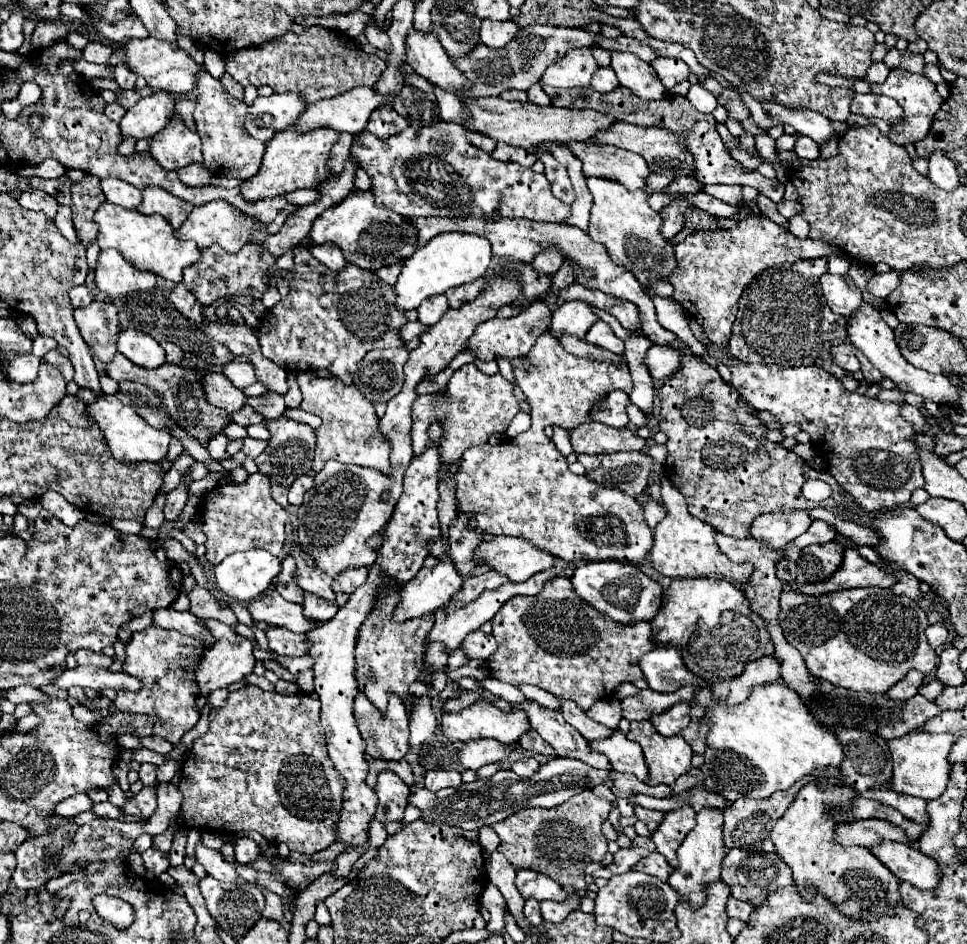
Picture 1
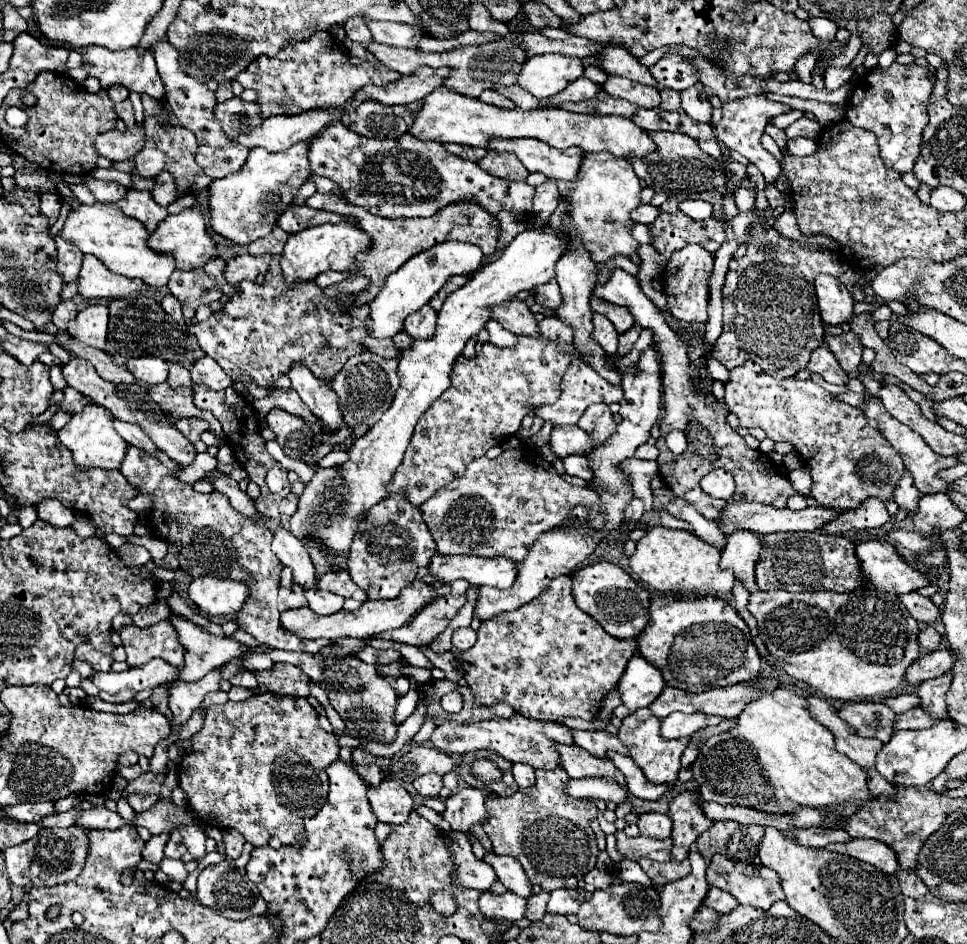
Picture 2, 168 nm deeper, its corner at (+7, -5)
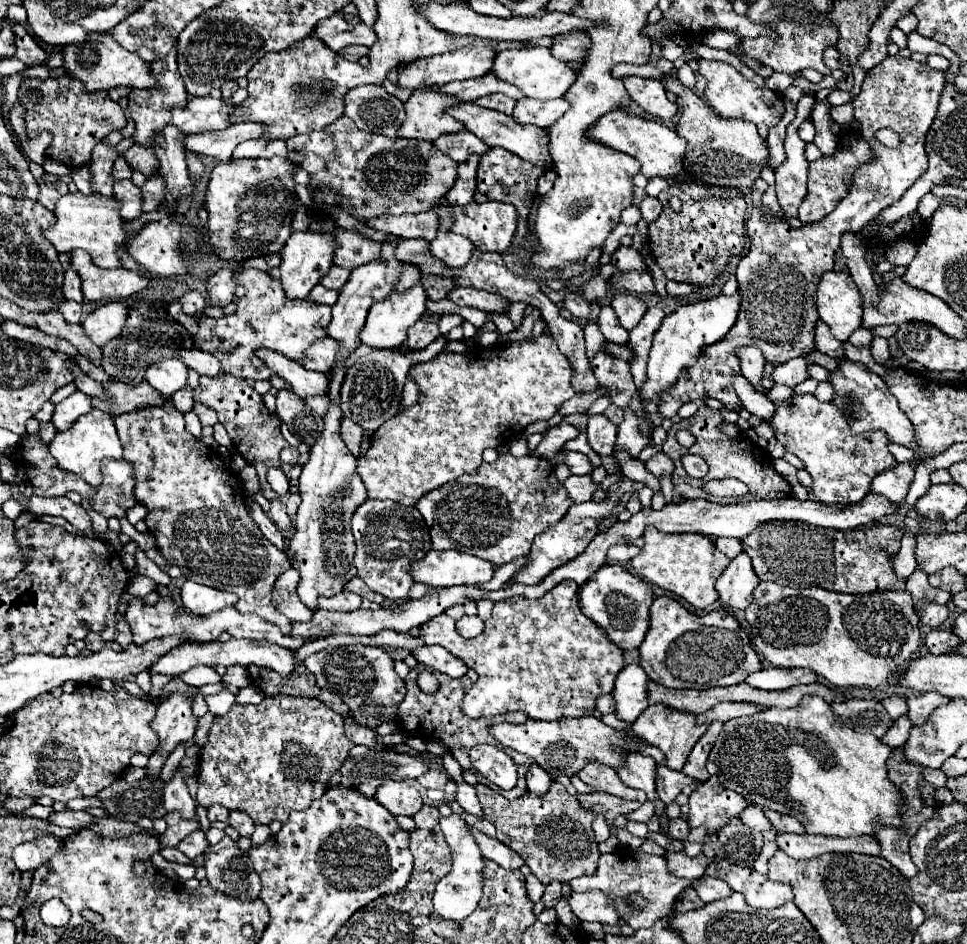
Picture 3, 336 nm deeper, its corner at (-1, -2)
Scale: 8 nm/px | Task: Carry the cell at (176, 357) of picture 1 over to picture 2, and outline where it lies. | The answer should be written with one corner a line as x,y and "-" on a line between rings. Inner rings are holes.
168,364
168,384
172,388
178,388
178,386
190,386
192,380
190,380
190,372
186,368
182,368
182,364

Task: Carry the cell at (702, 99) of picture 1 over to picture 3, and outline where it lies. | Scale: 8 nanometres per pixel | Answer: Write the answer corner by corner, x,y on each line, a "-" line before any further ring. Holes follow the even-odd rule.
686,63
678,69
678,79
680,79
680,83
684,87
694,87
694,83
696,83
696,75
694,75
694,71

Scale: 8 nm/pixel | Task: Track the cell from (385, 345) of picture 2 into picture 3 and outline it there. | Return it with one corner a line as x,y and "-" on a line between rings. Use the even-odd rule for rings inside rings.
326,337
326,339
310,345
310,349
306,349
306,357
302,357
300,365
304,365
306,369
326,373
334,365
334,359
336,359
338,351
340,351
340,343

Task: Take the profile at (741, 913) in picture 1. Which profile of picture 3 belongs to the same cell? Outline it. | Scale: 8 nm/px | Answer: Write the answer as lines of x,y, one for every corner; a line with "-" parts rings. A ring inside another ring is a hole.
704,875
700,879
696,879
692,883
692,887
696,889
698,897
704,901
704,903
712,903
712,901
720,901
720,899
726,899
732,895
732,889
722,881
722,879
714,879
710,875

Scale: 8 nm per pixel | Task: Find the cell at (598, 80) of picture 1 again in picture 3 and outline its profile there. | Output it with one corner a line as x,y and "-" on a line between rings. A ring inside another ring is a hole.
564,97
550,99
550,101
538,101
538,99
520,99
514,107
512,117
520,125
534,125
540,129
548,129
552,123
556,123
568,109
568,101

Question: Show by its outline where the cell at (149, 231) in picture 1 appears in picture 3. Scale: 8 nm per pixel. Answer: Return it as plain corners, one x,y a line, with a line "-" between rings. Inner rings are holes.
68,193
58,199
54,207
56,223
44,231
44,237
56,247
58,253
66,253
72,249
84,249
90,253
94,265
104,269
114,269
120,265
116,257
116,247
124,247
128,241
128,233
122,229
122,217
118,213
120,203
114,197
102,195
84,195
84,193

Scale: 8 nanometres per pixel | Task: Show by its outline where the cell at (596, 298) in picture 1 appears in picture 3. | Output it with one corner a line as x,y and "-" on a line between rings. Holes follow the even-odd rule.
620,293
612,299
612,309
616,311
620,323
624,329
632,329
638,325
638,321
644,317
648,305
636,297
636,295
630,295
630,293

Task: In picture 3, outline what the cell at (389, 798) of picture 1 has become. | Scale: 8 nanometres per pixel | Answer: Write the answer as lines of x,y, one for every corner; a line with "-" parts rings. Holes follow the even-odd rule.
386,781
374,795
392,815
416,815
422,809
422,799
412,781

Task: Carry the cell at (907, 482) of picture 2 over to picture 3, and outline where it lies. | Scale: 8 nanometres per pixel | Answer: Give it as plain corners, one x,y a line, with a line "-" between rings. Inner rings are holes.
890,443
888,449
890,449
890,453
896,457
896,461
910,461
912,455
914,455
912,449
906,449
904,445
894,445
894,443

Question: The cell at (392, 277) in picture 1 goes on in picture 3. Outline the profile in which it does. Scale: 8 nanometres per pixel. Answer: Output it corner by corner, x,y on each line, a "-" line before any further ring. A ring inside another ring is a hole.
320,283
310,291
310,295
306,297
306,299
310,299
310,301
316,301
316,303
322,303
322,305
334,305
334,301
338,299
338,293
336,291
330,291
330,289
326,289
326,287
322,287

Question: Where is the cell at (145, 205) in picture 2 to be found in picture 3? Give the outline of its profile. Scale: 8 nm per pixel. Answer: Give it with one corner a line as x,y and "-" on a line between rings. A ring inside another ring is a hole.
116,181
114,197
122,203
122,219
136,219
142,215
142,193
132,181

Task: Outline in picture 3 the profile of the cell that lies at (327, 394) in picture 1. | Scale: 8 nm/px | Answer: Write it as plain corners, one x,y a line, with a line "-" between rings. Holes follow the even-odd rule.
258,349
258,357
266,357
266,367
280,375
298,397
310,397
310,395
326,395
328,389
328,375
318,371
308,371
296,361
282,357
282,353

